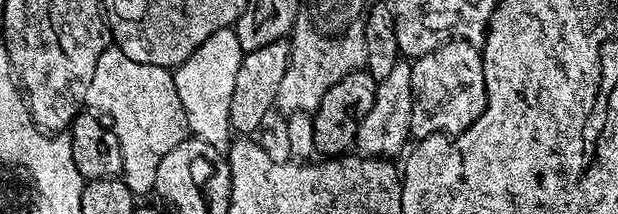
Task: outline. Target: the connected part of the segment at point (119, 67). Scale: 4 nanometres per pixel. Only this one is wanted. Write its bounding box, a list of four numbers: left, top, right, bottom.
[85,46,187,194]

